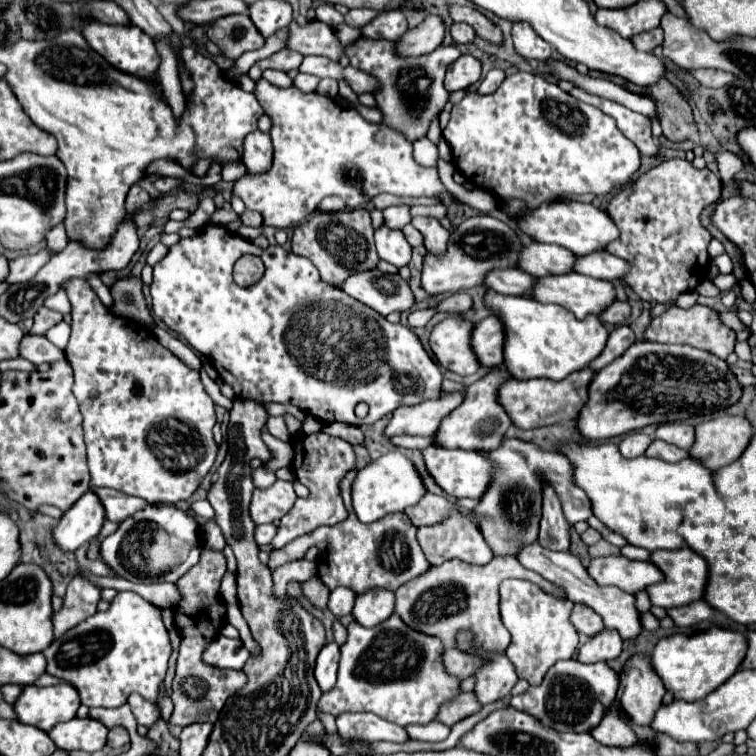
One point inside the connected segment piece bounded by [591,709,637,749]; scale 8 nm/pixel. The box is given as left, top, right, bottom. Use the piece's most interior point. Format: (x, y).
(612, 732)

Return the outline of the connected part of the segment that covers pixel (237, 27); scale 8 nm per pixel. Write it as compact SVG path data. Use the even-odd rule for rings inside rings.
M235 13L217 19L211 25L207 37L229 59L239 59L243 53L259 49L265 43L265 39L261 37L261 33L257 33L247 13Z

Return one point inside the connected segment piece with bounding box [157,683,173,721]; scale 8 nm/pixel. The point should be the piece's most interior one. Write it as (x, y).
(164, 702)

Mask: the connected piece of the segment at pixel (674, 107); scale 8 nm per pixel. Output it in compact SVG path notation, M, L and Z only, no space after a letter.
M603 75L603 77L607 81L621 83L623 87L629 87L631 91L645 93L647 97L651 97L657 105L657 117L659 117L659 123L663 127L663 135L669 141L685 141L687 137L697 133L689 105L683 101L679 91L667 79L661 79L655 85L643 89L643 87L635 87L623 79L619 81L619 77L613 77L613 75Z

